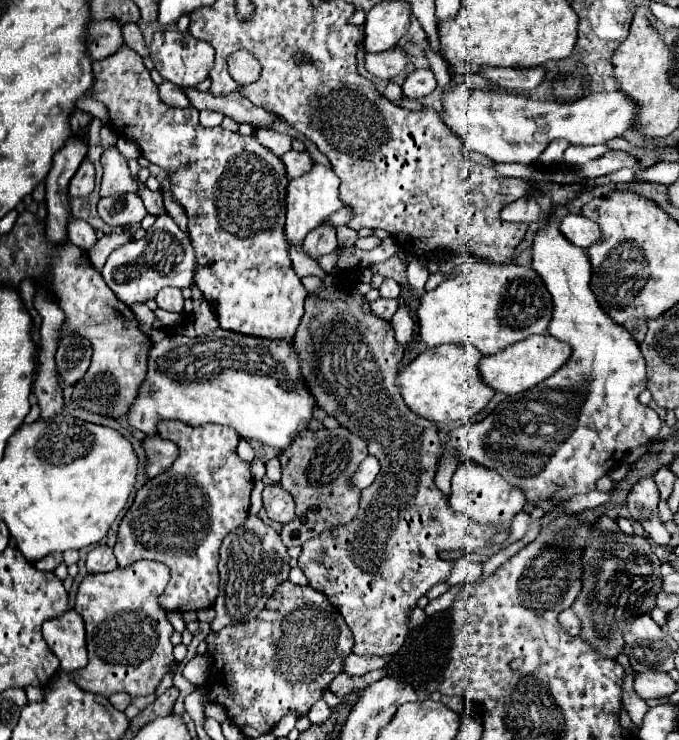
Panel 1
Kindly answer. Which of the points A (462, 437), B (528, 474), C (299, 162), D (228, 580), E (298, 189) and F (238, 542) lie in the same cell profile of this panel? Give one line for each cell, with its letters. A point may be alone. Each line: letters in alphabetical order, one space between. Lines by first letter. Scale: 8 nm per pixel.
A B
C
D F
E

